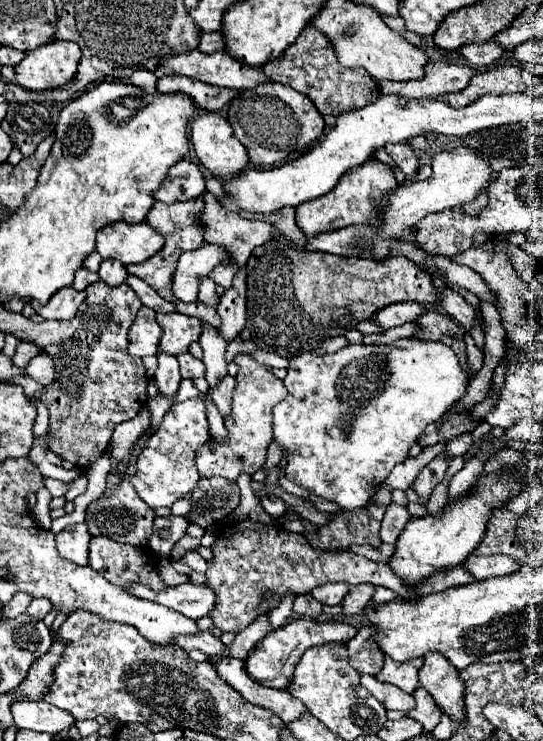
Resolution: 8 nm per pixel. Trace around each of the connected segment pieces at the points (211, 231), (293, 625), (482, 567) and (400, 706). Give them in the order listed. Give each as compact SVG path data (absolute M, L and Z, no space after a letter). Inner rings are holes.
M210 192L206 194L202 224L206 226L206 242L226 246L238 268L244 268L254 248L266 244L278 234L278 230L268 222L246 220L238 212L226 212Z
M298 618L298 620L284 624L282 628L274 630L274 632L266 634L266 638L260 640L246 660L246 670L260 684L264 684L268 688L276 688L276 690L286 690L292 684L296 664L300 662L302 654L308 648L326 644L326 642L348 642L354 636L356 636L356 628L352 628L350 624L344 624L344 622L316 622L316 620Z
M470 554L466 560L466 568L478 580L486 580L486 578L494 578L494 576L508 576L512 572L518 572L520 566L522 564L518 560L514 560L512 556L504 556L504 554L498 554L498 556Z
M362 674L362 686L380 702L384 704L384 708L388 710L398 710L398 712L410 712L416 702L410 694L402 692L398 686L394 684L384 684L380 680L376 680L376 676L370 674Z

